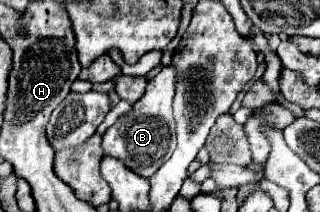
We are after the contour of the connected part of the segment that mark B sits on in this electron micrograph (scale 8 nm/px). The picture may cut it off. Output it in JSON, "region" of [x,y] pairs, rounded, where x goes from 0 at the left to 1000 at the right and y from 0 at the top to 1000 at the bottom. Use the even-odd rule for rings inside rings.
{"region":[[[516,311],[484,368],[466,377],[453,453],[416,500],[403,538],[372,557],[322,632],[322,726],[378,755],[403,802],[447,840],[472,840],[509,764],[534,736],[534,670],[547,660],[547,566],[541,566],[541,453],[547,453],[547,321]]]}

